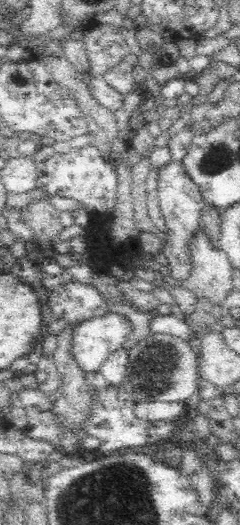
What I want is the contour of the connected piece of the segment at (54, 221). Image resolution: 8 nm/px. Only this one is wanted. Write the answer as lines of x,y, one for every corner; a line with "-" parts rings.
39,199
29,202
22,209
21,219
33,230
40,243
47,246
64,229
60,213
52,202

